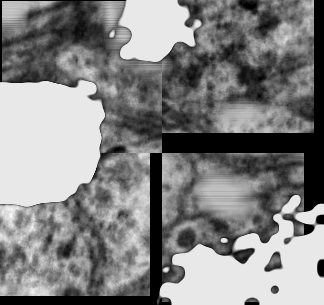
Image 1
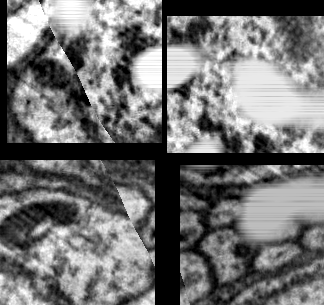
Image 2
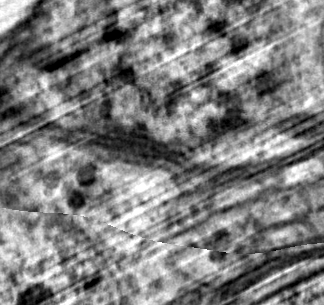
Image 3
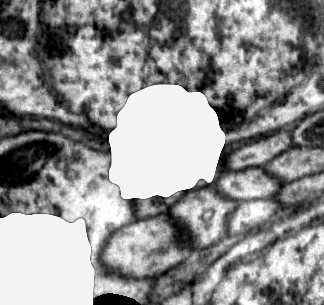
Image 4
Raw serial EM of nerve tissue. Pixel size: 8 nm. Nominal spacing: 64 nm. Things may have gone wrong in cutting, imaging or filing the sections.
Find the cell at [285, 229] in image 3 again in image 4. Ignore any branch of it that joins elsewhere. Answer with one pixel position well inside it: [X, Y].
[247, 216]

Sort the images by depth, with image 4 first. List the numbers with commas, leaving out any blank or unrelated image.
4, 2, 3, 1

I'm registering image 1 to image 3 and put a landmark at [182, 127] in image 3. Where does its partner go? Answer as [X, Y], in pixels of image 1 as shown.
[203, 99]

